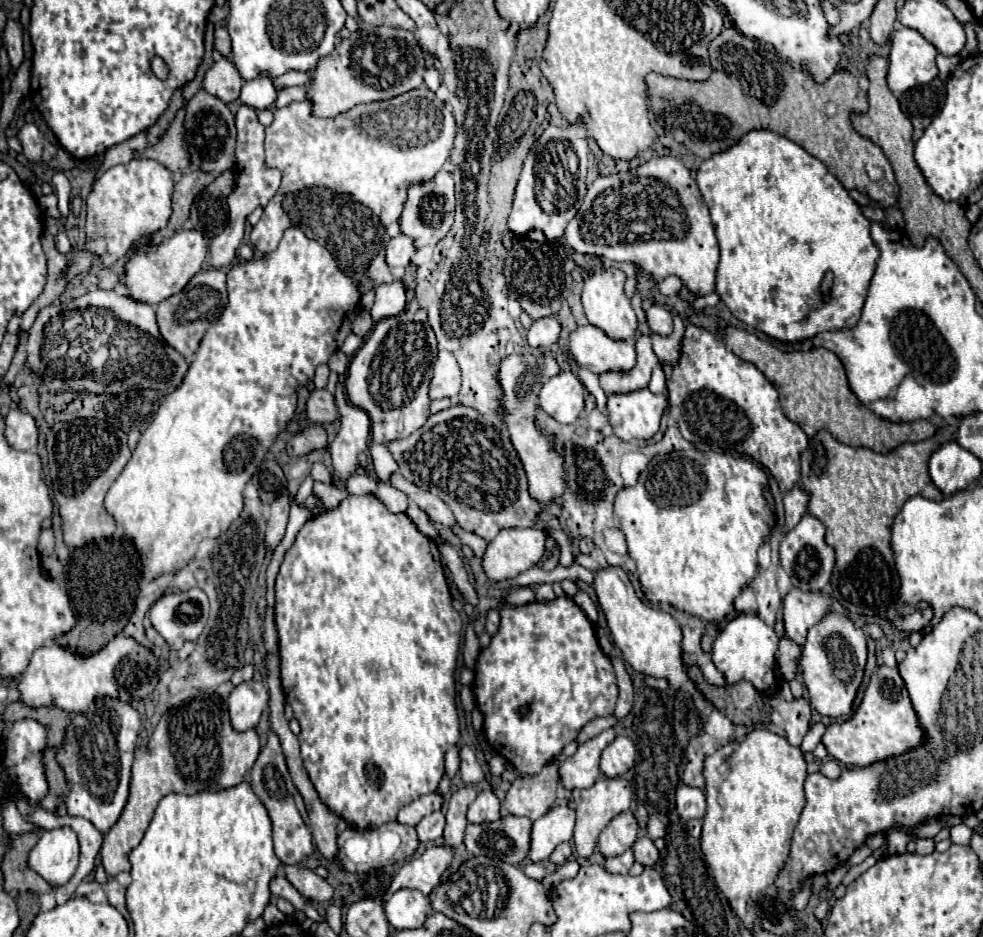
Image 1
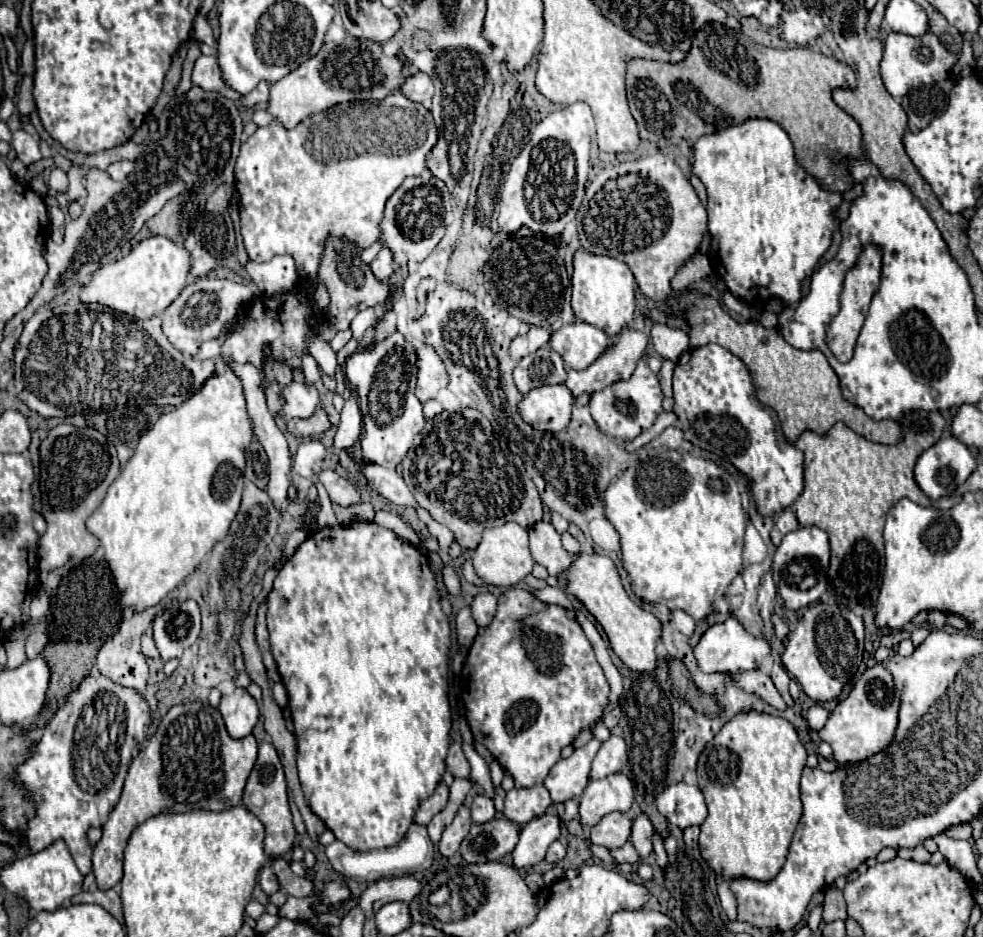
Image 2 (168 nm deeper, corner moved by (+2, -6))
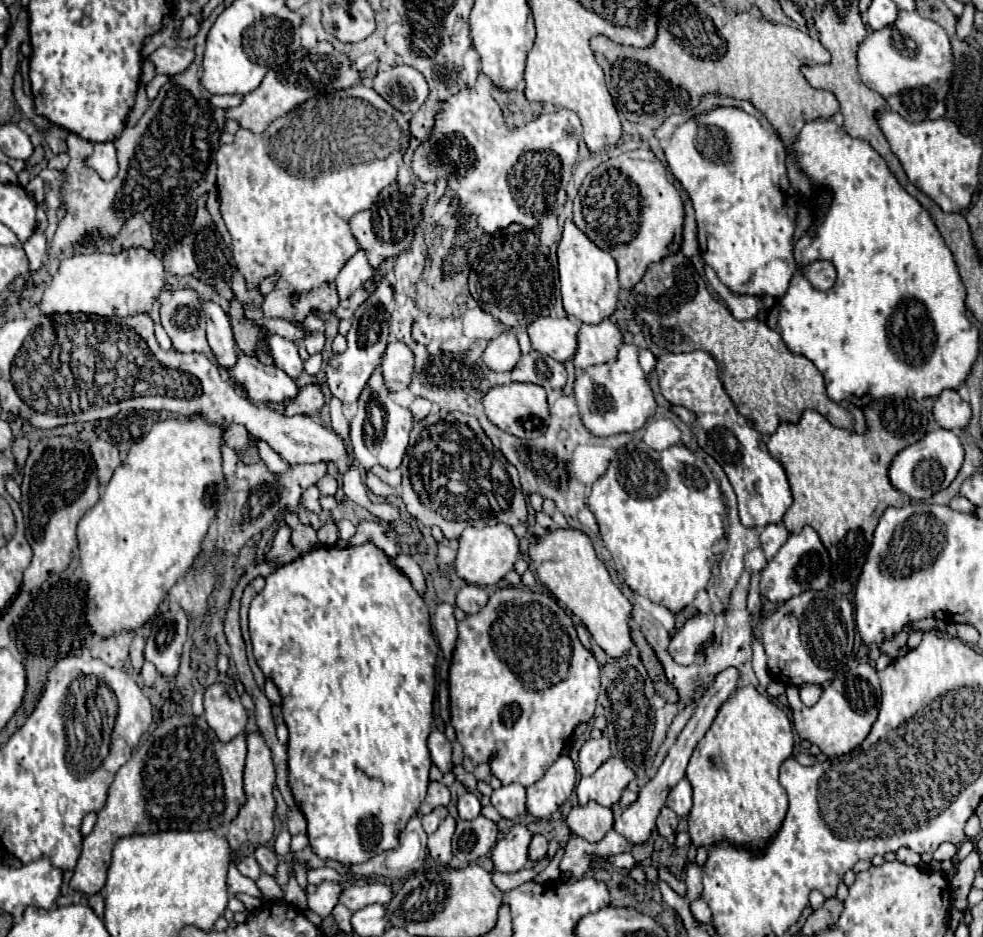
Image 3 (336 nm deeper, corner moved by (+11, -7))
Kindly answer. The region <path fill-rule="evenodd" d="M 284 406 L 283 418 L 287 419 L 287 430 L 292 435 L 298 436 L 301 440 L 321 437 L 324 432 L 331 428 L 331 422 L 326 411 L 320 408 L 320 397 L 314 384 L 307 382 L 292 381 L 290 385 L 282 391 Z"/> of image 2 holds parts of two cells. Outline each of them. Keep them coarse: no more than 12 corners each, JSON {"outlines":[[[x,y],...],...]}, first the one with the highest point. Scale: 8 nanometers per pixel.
{"outlines":[[[292,381],[282,391],[283,418],[308,419],[320,408],[314,384]],[[322,408],[308,419],[290,418],[287,430],[301,440],[321,437],[331,428]]]}

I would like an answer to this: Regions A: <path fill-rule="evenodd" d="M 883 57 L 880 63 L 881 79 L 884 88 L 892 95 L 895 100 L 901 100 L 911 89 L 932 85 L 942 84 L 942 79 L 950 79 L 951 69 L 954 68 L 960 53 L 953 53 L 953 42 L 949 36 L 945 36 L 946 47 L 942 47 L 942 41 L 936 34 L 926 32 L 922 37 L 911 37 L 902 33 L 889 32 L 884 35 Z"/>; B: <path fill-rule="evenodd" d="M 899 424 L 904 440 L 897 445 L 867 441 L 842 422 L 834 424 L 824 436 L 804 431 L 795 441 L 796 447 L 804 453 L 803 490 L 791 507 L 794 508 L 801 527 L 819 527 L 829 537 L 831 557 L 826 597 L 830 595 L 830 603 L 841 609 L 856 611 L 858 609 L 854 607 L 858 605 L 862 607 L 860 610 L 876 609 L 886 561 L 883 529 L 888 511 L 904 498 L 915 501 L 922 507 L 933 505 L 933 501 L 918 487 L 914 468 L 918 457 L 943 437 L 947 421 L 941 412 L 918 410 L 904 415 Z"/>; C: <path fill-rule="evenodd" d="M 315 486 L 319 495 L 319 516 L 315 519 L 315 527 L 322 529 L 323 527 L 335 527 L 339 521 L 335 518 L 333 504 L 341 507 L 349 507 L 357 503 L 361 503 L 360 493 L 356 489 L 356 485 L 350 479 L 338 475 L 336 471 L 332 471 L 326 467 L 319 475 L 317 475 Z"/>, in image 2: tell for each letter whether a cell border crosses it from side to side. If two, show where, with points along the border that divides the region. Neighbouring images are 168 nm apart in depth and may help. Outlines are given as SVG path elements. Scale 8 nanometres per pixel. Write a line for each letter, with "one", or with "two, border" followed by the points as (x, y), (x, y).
A: one
B: one
C: two, border (316, 480), (318, 479), (323, 485), (328, 498), (333, 503)

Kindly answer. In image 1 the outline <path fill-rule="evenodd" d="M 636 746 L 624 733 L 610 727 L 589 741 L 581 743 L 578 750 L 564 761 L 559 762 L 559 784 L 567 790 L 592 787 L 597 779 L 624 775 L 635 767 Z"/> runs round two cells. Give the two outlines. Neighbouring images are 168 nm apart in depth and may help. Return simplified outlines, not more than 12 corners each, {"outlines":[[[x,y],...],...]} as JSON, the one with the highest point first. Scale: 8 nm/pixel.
{"outlines":[[[610,727],[579,744],[559,762],[559,784],[592,787],[601,777],[602,750],[614,741]],[[618,732],[602,750],[601,777],[619,777],[633,769],[634,742]]]}

